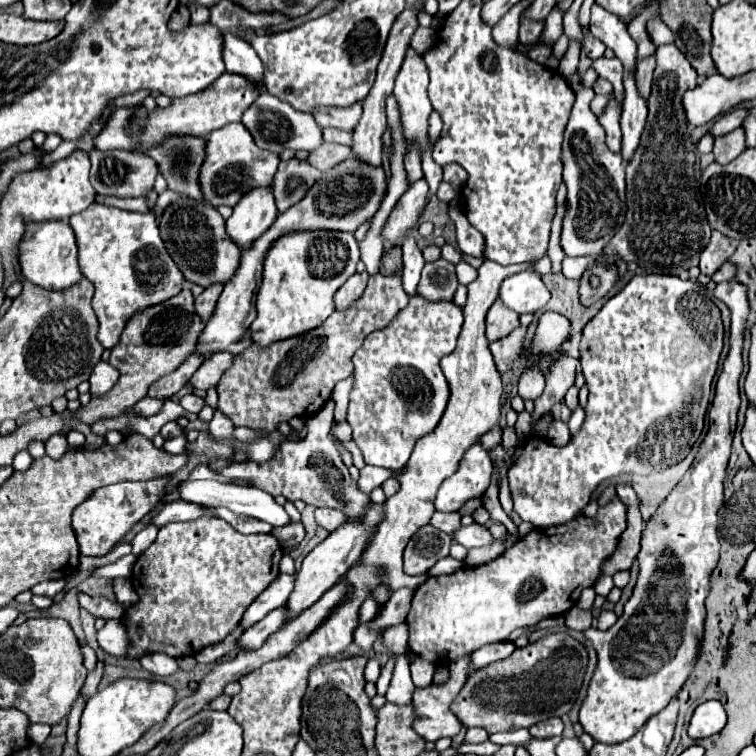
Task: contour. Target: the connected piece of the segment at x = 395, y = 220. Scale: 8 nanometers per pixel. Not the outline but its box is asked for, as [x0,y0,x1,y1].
[383,178,429,244]

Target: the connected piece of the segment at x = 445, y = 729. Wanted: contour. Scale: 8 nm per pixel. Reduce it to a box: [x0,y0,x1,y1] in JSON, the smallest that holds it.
[413,656,469,742]

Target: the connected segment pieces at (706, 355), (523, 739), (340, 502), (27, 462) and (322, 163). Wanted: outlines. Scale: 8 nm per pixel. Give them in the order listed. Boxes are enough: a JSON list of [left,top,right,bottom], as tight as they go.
[[507,274,723,528],[489,730,531,746],[221,430,369,518],[13,450,33,470],[307,144,351,172]]

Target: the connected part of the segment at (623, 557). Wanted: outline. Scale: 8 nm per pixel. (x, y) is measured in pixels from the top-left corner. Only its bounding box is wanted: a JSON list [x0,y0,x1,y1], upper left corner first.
[603,482,643,576]

